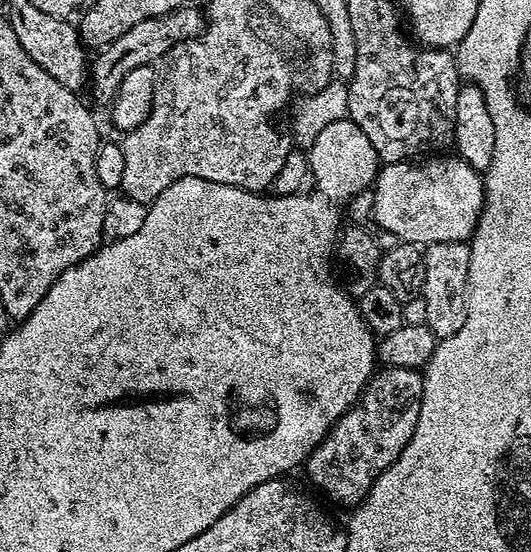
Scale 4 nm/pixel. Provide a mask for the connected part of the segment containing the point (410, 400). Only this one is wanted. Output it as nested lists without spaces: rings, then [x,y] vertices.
[[[390,366],[378,369],[370,378],[365,391],[357,397],[357,403],[353,409],[335,423],[327,432],[327,436],[311,452],[311,456],[305,462],[304,473],[309,473],[309,478],[330,498],[341,506],[356,508],[361,501],[371,492],[375,480],[407,448],[411,436],[415,432],[415,424],[419,420],[419,408],[423,400],[423,377],[418,371],[407,368],[391,368]]]

